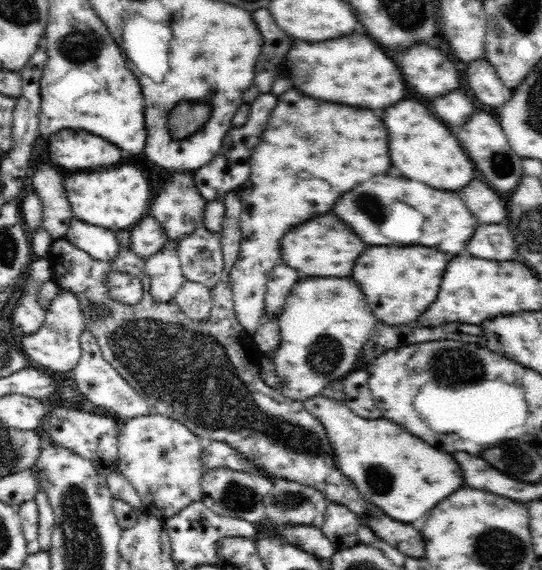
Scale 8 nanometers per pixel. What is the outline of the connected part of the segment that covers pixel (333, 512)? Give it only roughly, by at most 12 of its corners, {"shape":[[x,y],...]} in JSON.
{"shape":[[330,502],[320,528],[338,551],[360,544],[355,513]]}

